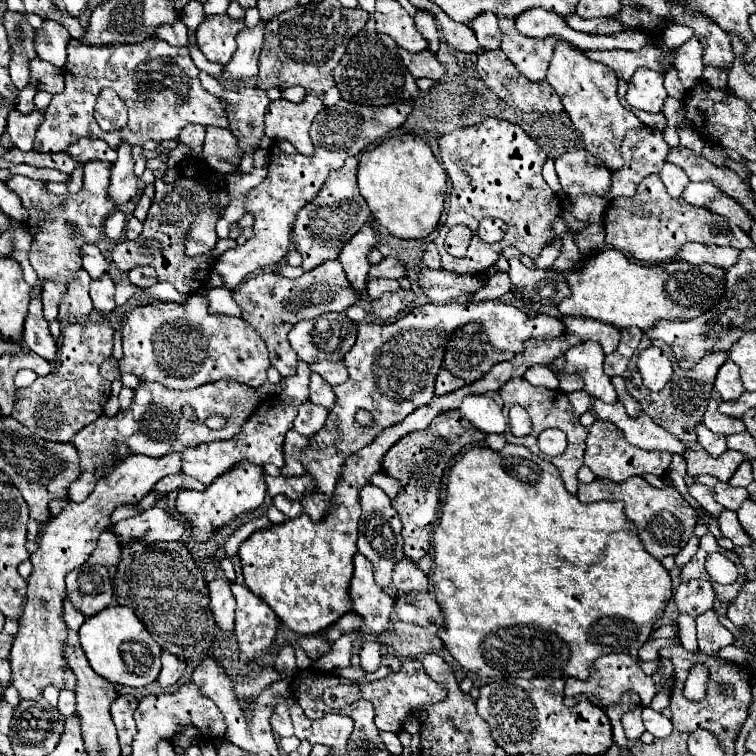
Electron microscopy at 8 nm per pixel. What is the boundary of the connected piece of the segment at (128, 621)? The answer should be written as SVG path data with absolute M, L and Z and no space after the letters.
M108 606L104 612L86 618L80 626L80 644L88 656L88 664L108 682L144 688L158 678L162 650L128 606Z

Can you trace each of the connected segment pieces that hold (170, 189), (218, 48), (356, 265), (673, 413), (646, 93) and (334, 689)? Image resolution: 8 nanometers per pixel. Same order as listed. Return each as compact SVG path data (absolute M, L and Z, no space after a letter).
M180 176L174 184L166 184L166 182L162 182L162 178L156 178L154 186L156 186L156 196L154 196L150 212L144 220L142 234L132 242L130 240L118 242L110 250L110 254L112 254L114 264L120 270L128 272L136 266L152 266L152 268L156 268L156 274L158 274L160 282L170 282L180 294L190 296L190 294L202 290L208 284L216 258L220 254L224 254L226 250L236 248L234 240L218 240L216 246L212 248L212 252L208 252L208 254L186 256L186 252L184 252L190 224L194 222L200 208L204 204L212 202L214 192L224 192L226 194L228 188L226 188L224 180L220 180L220 176L214 176L214 180L208 178L208 176L204 176L204 180L194 180L194 178L188 178L188 176Z
M226 14L206 16L204 22L198 26L198 48L204 56L212 62L226 64L236 50L236 34L244 28L244 22L230 20Z
M366 222L364 228L340 252L344 272L356 290L364 290L364 282L370 268L368 254L374 248L376 248L376 232L372 228L372 222Z
M646 336L640 340L634 356L630 358L630 364L628 364L628 370L622 374L624 380L626 380L626 386L628 386L628 392L642 404L642 410L644 414L648 414L658 426L666 428L668 432L672 432L674 436L678 436L682 442L696 442L696 432L694 432L694 426L698 422L702 422L702 416L704 416L704 410L708 406L708 396L714 388L714 378L716 378L716 372L718 368L726 362L728 354L726 352L714 352L714 354L706 354L692 370L680 370L678 364L674 364L674 374L672 374L672 380L660 390L660 392L652 392L648 390L644 384L642 384L642 376L638 372L638 356L642 350L654 346L652 340L648 340Z
M640 70L632 80L628 82L628 94L626 100L630 106L646 112L662 112L662 104L666 94L666 88L662 84L664 76L660 72L652 70Z
M408 658L402 662L402 670L386 676L382 680L376 682L366 682L366 684L338 684L338 686L330 686L324 690L322 700L326 702L326 706L330 706L332 710L340 710L356 700L368 700L374 704L376 708L376 726L378 730L386 730L386 732L400 732L404 726L404 720L408 716L412 716L414 712L424 710L426 706L440 702L446 696L444 688L440 688L440 684L436 684L422 668L422 662L418 658Z

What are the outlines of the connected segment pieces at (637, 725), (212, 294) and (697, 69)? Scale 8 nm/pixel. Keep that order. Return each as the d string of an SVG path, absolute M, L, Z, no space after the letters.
M634 708L634 710L626 712L622 716L622 726L624 726L624 732L626 732L628 740L640 740L640 736L644 734L644 724L642 724L642 718L640 718L640 708Z
M204 288L204 298L208 302L208 312L212 314L240 316L240 308L228 288Z
M694 36L686 44L682 44L676 50L676 60L674 68L678 70L678 78L684 84L686 90L690 90L704 72L704 62L702 62L702 50L706 46L706 40L702 36Z

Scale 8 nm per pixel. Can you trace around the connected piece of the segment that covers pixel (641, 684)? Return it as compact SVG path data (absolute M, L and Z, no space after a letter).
M612 654L612 656L601 656L594 662L590 669L590 680L580 682L576 678L566 678L566 690L564 692L566 692L568 698L578 696L578 694L594 694L604 702L604 706L616 706L624 692L636 692L640 696L642 704L650 706L650 702L652 702L652 698L656 694L656 684L654 684L654 680L650 676L646 676L640 670L640 666L630 656Z

